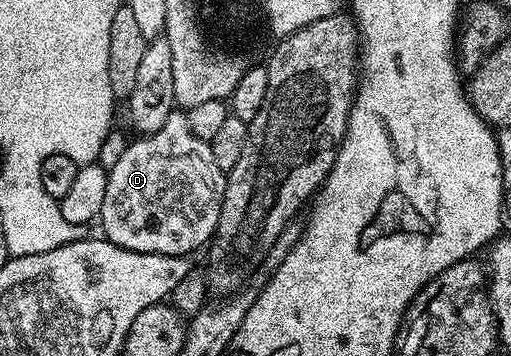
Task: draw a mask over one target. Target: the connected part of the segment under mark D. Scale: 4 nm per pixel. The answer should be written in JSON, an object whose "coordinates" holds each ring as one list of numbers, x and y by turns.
{"coordinates":[[175,111,168,115,168,119,164,119,164,127,160,127,160,131,148,133,137,138,118,158,111,164,108,169,108,188,104,191,104,207,100,218,100,226,102,225,101,236,105,240,111,241,114,245,119,245,125,249,132,251,140,251,141,253,155,253,156,255,187,255,193,254,193,249,198,249,207,244,214,236,214,228,218,225,220,219,220,207,224,203,224,191,226,190,226,173,218,164,212,155,212,147,209,141,200,139,200,135,196,135,196,131,192,131,192,127,188,123,186,113]]}

